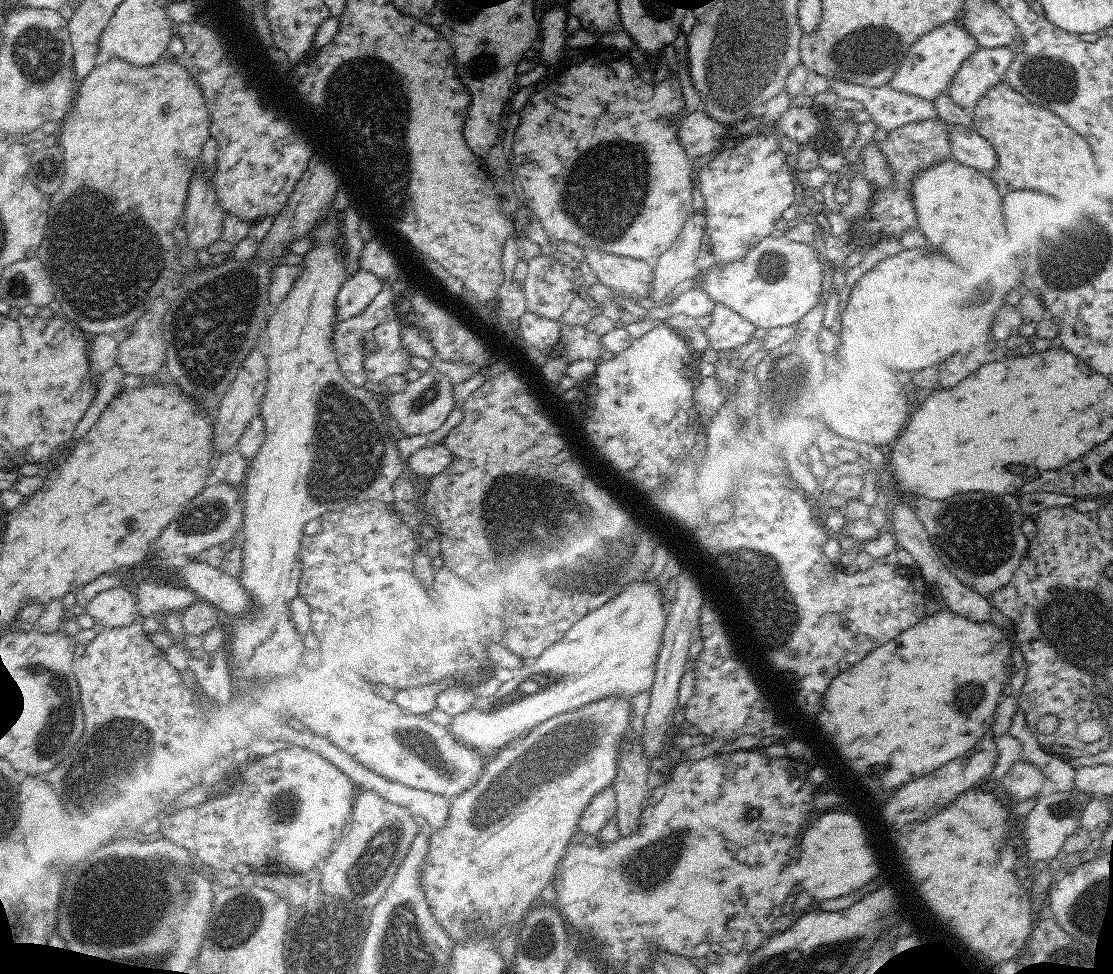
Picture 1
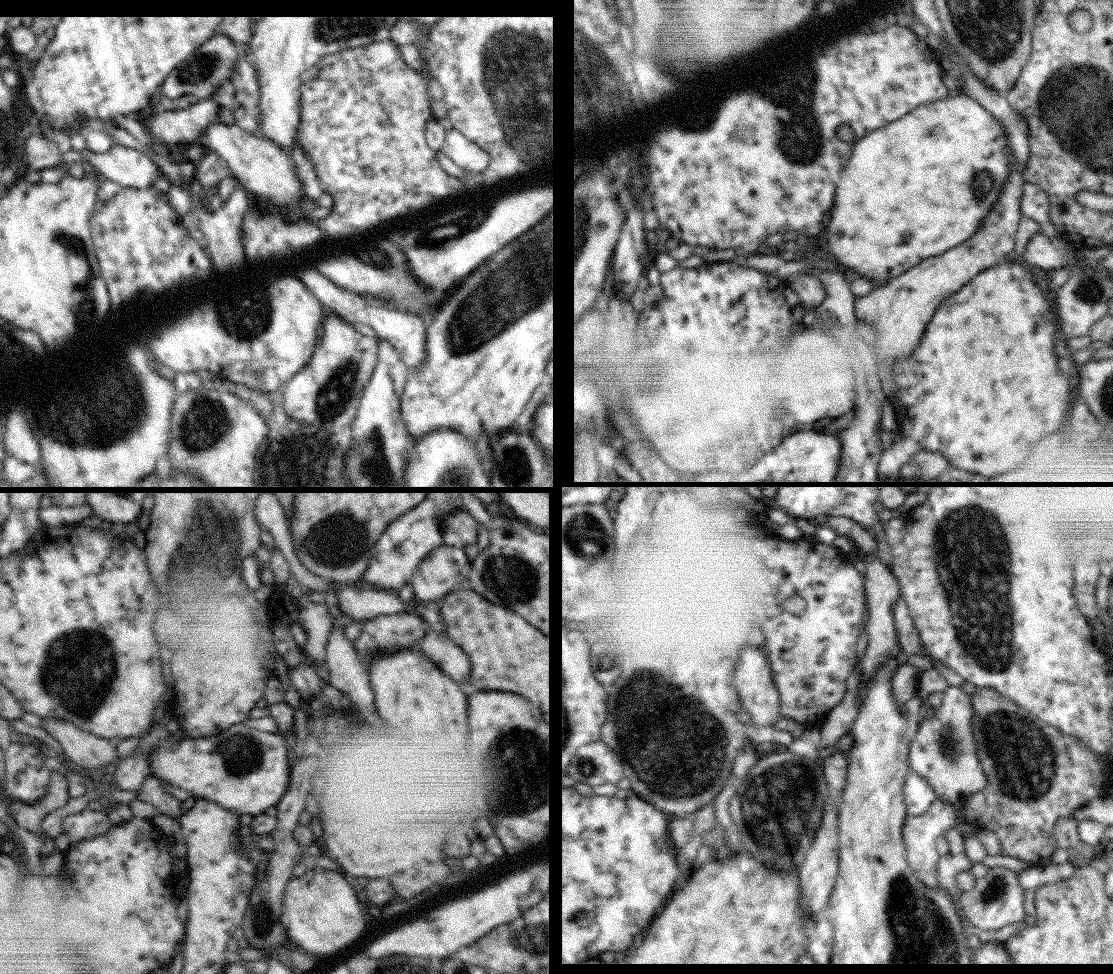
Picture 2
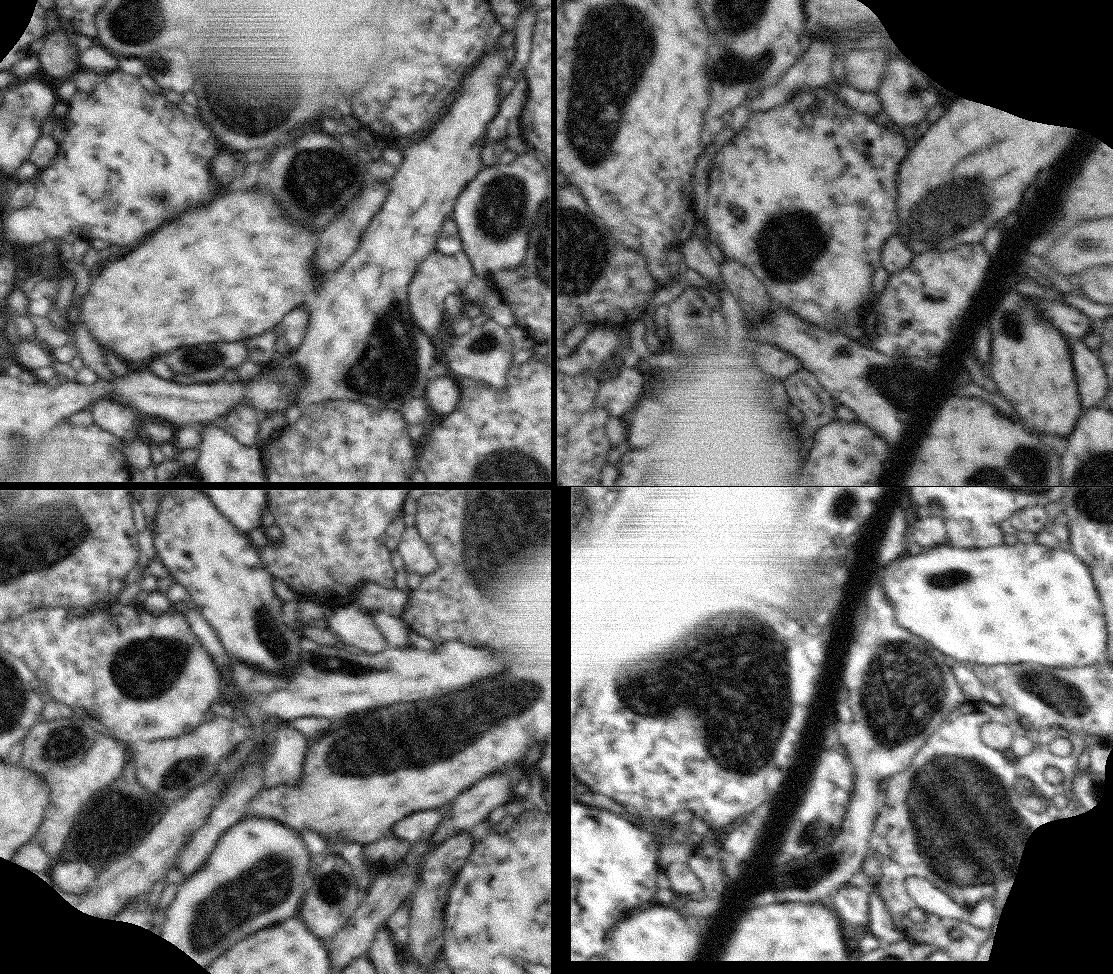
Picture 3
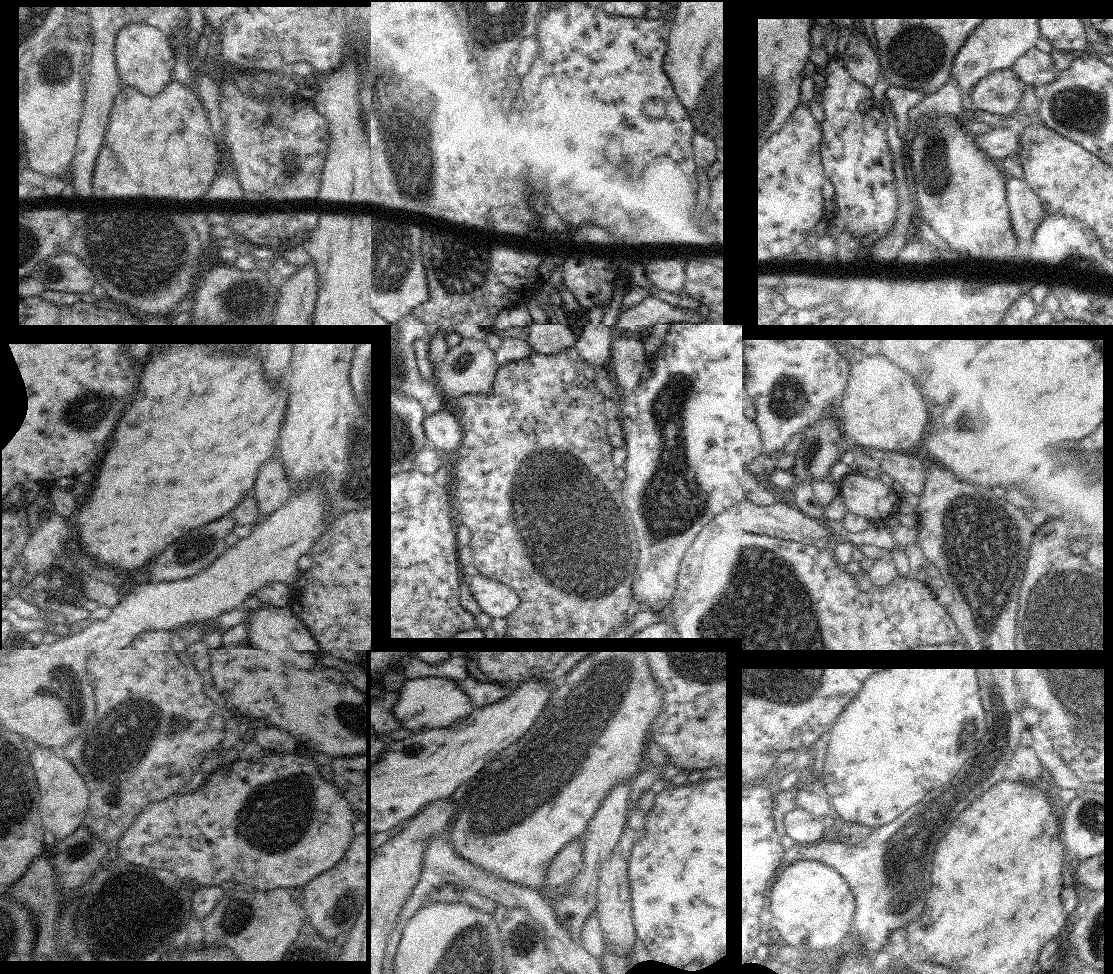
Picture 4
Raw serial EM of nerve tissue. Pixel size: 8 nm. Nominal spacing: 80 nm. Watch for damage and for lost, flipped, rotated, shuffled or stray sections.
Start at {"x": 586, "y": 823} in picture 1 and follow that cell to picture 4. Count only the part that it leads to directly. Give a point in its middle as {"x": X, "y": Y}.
{"x": 563, "y": 871}

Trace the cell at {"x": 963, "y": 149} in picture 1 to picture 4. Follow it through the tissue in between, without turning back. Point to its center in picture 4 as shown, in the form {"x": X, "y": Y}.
{"x": 1027, "y": 211}

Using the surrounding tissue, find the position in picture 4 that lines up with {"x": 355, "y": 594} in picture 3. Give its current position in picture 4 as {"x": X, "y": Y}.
{"x": 418, "y": 671}

